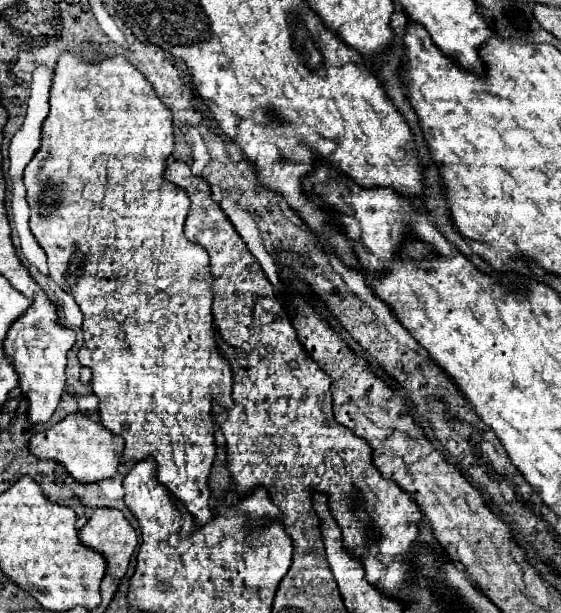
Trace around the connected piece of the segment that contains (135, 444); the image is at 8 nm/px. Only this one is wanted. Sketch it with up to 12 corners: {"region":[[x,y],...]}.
{"region":[[64,52],[24,170],[100,422],[206,524],[232,408],[172,114]]}

